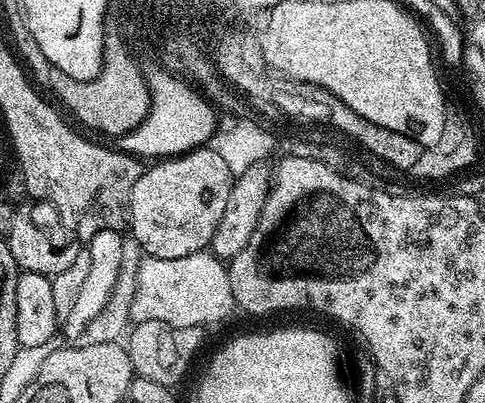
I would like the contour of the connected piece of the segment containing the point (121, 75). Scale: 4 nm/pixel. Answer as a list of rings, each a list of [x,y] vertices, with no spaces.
[[[112,50],[112,54],[104,53],[104,63],[100,65],[98,76],[85,82],[76,80],[74,98],[68,98],[63,109],[69,115],[72,113],[81,122],[81,127],[89,126],[100,134],[113,136],[129,134],[139,124],[140,114],[148,115],[144,110],[144,92],[147,89],[148,79],[137,59],[132,54],[124,58],[124,50]]]

